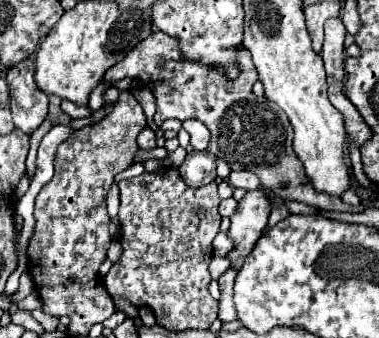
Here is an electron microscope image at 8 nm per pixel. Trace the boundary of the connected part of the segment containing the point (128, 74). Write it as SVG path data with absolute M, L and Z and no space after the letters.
M153 30L149 38L139 42L119 64L105 72L103 82L107 86L113 86L123 78L143 80L143 86L147 86L155 96L155 122L159 126L167 118L201 120L211 130L207 152L225 160L233 170L243 168L257 174L263 190L283 200L297 200L319 210L361 212L363 206L351 208L343 204L341 198L331 198L311 188L311 182L303 172L303 164L291 148L293 128L285 112L275 102L269 102L267 98L257 98L251 90L257 82L257 70L253 66L251 54L245 48L239 50L239 68L241 74L235 80L227 80L225 76L221 76L219 68L203 68L201 64L191 64L183 60L177 40L163 34L161 30Z

